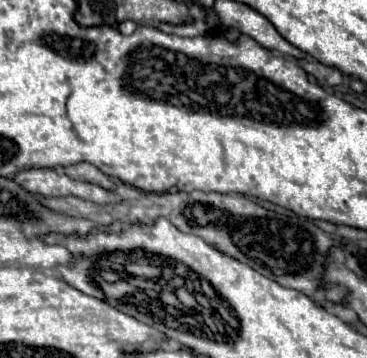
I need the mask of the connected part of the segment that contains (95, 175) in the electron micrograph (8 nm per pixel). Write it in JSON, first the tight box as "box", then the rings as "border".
{"box":[62,162,116,190],"border":[[[80,162],[80,164],[74,164],[74,166],[66,166],[62,172],[64,172],[68,178],[72,178],[72,180],[92,182],[92,184],[104,186],[106,190],[110,190],[110,188],[116,186],[116,184],[114,184],[106,174],[102,174],[96,166],[88,164],[88,162]]]}

